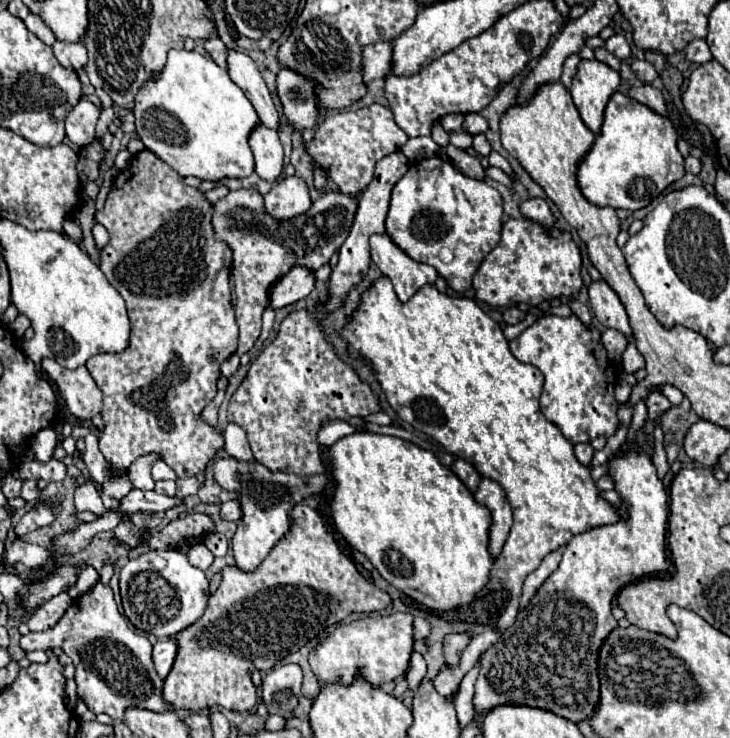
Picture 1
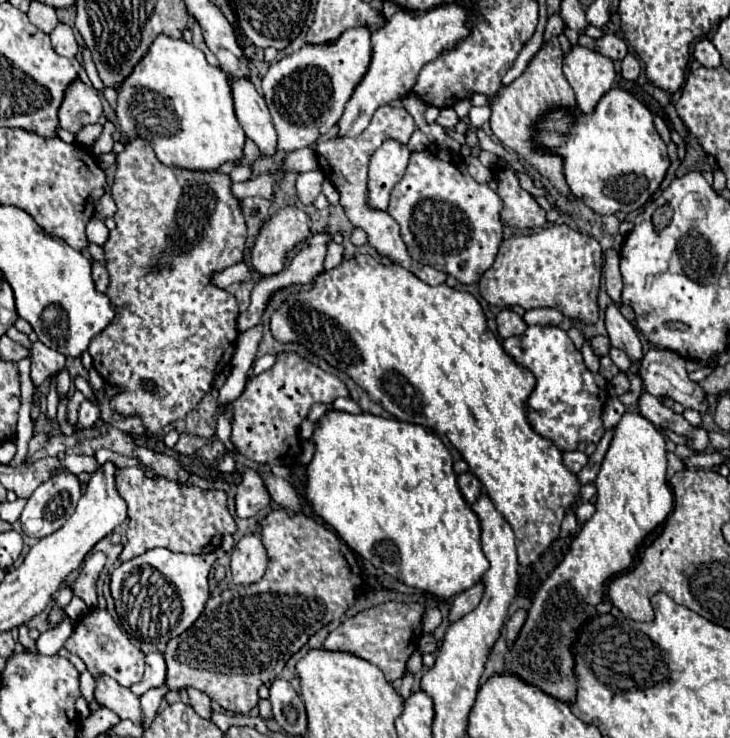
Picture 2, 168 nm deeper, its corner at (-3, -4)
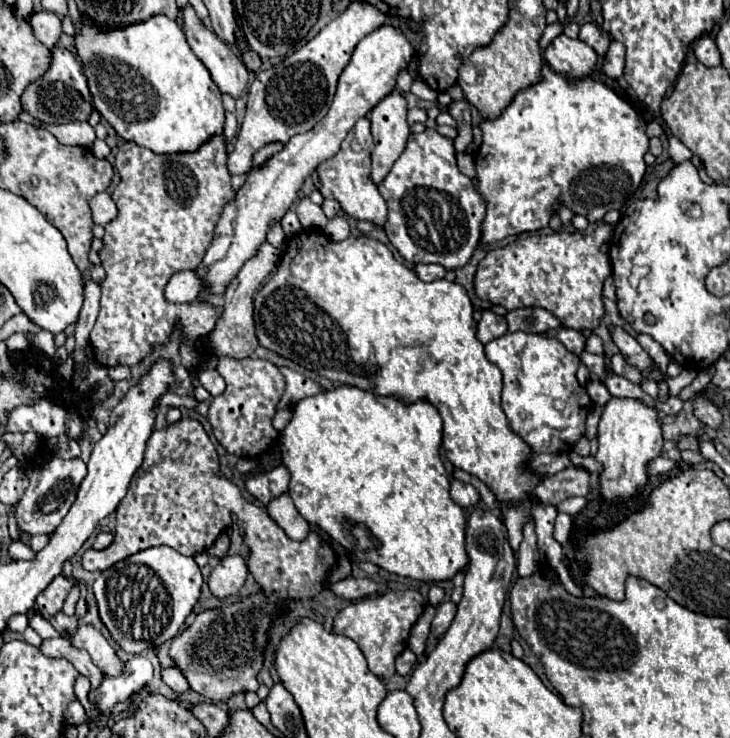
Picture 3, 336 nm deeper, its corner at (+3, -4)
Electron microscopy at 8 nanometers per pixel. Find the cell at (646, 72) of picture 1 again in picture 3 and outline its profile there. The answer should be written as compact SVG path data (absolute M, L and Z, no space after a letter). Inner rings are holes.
M612 40L610 42L610 50L608 54L604 56L604 62L602 62L602 70L606 72L608 78L620 78L622 72L624 72L624 64L626 64L626 48L622 42L616 42Z

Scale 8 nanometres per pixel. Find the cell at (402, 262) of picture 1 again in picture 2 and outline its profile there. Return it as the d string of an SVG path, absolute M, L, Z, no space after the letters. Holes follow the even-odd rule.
M382 106L374 112L372 122L368 124L368 128L364 132L360 132L358 136L346 136L346 138L330 138L326 142L320 142L316 146L316 156L318 156L318 164L330 182L334 184L334 188L340 192L340 204L346 212L346 216L350 218L350 222L358 228L362 228L368 234L368 242L370 246L374 246L382 256L388 256L390 260L394 260L396 264L404 266L406 270L410 270L414 276L418 276L422 282L430 284L430 286L438 286L446 280L446 272L440 272L432 266L414 262L406 250L406 244L402 242L400 236L400 226L398 222L386 212L386 210L374 210L368 206L368 160L374 154L376 148L382 146L384 140L388 138L396 138L402 144L406 144L412 136L412 132L416 130L416 122L414 118L404 110L404 108L392 108L392 106Z

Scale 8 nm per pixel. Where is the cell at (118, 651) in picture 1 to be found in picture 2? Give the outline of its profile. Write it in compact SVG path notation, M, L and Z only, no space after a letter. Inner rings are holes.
M92 608L82 618L78 618L74 632L66 640L64 646L68 652L78 654L84 660L84 664L92 676L106 674L106 676L112 676L122 686L130 686L130 684L142 680L144 654L128 640L128 636L118 628L116 620L106 610L100 612L100 610Z

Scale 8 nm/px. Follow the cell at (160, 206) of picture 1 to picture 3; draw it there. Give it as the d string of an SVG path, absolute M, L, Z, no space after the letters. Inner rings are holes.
M216 136L200 150L192 154L164 154L158 156L148 148L138 146L136 142L124 142L116 154L116 168L120 174L120 184L116 186L112 200L118 206L118 216L108 222L106 234L102 238L104 248L100 250L100 260L106 270L106 278L102 282L102 300L100 314L90 334L90 346L94 358L100 366L112 368L118 364L134 366L150 356L156 348L164 346L176 324L182 326L186 340L180 344L180 360L182 366L194 374L200 370L212 356L212 348L202 344L206 340L216 322L218 314L210 302L194 300L188 304L172 304L164 296L164 288L168 280L180 270L196 270L202 264L206 250L212 246L216 224L222 216L224 206L236 198L234 188L230 186L230 172L226 168L226 146L224 138Z

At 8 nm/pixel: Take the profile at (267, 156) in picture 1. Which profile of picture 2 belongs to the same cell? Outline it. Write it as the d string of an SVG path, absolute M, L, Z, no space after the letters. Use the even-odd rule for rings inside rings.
M228 76L228 80L232 88L234 110L246 136L256 142L256 146L260 148L264 156L274 156L276 130L274 130L274 124L272 124L272 118L262 94L258 94L250 78Z

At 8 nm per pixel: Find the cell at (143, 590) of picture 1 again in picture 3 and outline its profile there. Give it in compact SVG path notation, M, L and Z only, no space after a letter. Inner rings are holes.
M156 546L120 560L100 572L94 582L100 618L122 650L138 654L146 648L162 646L178 634L200 598L202 574L194 558L188 558L170 546Z

